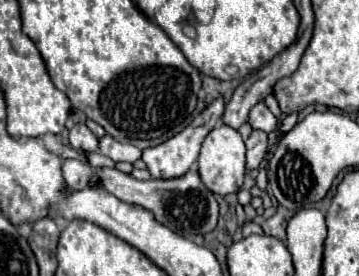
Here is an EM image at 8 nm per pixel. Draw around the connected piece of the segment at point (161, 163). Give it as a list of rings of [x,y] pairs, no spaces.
[[[218,97],[218,99],[214,99],[200,115],[196,115],[194,121],[192,121],[186,129],[182,129],[178,135],[170,137],[168,141],[164,141],[164,143],[160,143],[160,145],[156,145],[156,147],[144,149],[142,161],[148,165],[150,175],[152,175],[154,179],[176,179],[176,177],[186,175],[186,173],[190,171],[192,163],[198,159],[198,151],[200,151],[200,145],[202,145],[204,137],[206,137],[214,127],[218,127],[218,125],[222,123],[222,113],[224,113],[224,109],[226,109],[226,99],[224,99],[224,97]]]

